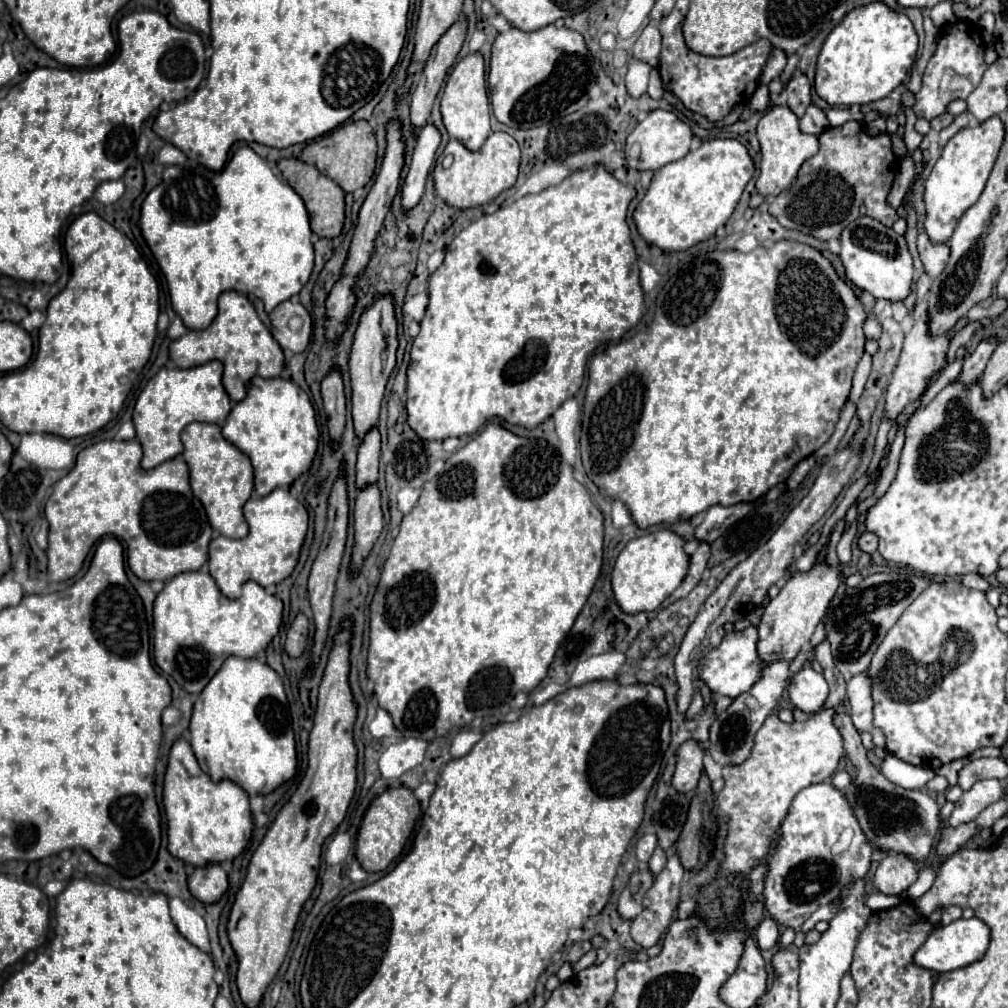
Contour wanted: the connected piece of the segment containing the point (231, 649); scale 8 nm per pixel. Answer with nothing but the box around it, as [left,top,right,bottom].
[154,571,284,695]

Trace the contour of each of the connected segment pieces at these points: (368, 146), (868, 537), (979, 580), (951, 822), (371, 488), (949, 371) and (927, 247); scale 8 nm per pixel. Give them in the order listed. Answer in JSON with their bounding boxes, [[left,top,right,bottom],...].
[[300,121,376,193],[858,533,878,555],[962,573,990,591],[948,779,1004,827],[352,483,384,569],[920,359,962,409],[918,233,950,279]]

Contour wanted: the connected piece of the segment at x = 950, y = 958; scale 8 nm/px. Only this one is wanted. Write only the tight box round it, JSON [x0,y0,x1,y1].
[914,917,990,973]

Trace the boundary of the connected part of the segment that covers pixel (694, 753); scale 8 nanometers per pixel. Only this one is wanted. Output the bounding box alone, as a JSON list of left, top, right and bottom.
[672,739,704,793]

